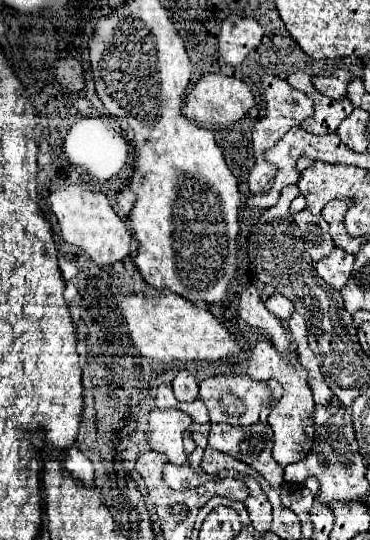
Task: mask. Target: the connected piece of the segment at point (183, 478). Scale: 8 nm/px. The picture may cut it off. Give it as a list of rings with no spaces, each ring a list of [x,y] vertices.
[[[172,462],[164,464],[164,480],[172,490],[196,488],[209,480],[216,480],[216,478],[242,478],[242,476],[238,472],[228,472],[228,470],[222,470],[218,474],[207,474],[201,469],[190,468],[188,464],[182,464],[182,466],[176,466]]]

